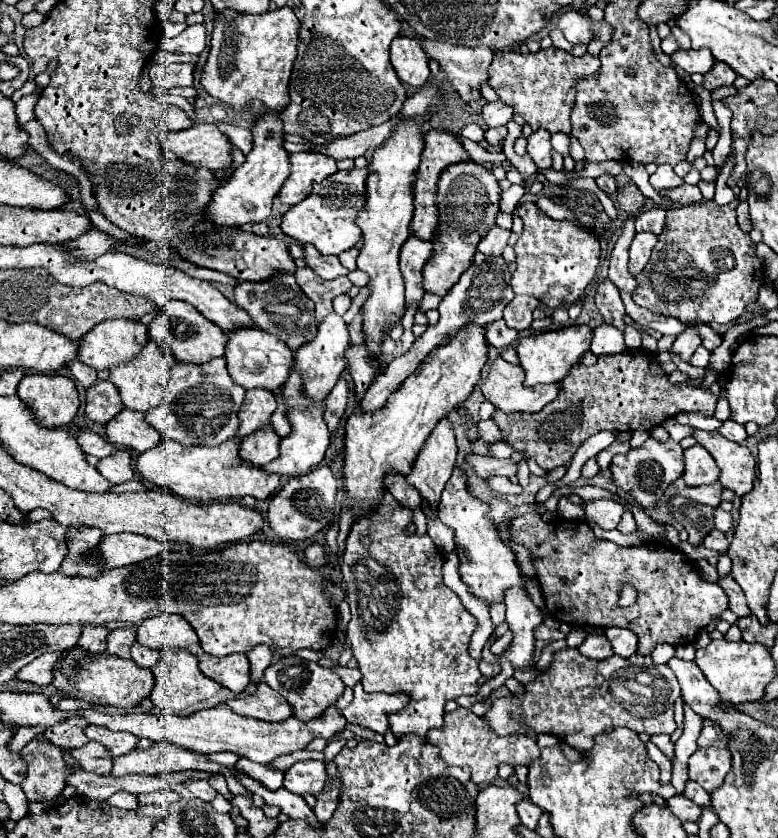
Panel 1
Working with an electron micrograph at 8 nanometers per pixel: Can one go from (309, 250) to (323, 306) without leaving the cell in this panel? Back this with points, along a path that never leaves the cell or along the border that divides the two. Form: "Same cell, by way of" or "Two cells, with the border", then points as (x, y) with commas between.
Two cells, with the border (308, 267), (312, 268), (314, 272), (317, 272), (322, 278), (324, 278), (324, 280), (333, 280), (334, 278), (337, 278), (339, 275), (347, 276)

